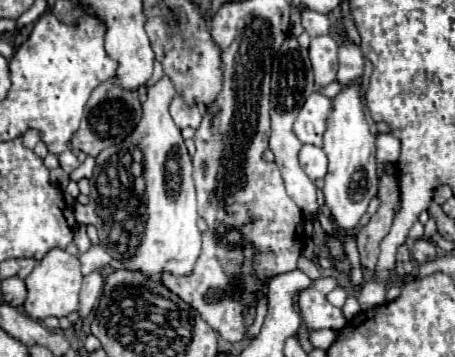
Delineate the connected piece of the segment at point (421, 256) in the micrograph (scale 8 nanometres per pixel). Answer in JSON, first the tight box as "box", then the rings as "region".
{"box":[411,240,435,264],"region":[[[415,240],[413,246],[411,246],[411,256],[415,262],[423,264],[423,262],[429,262],[429,260],[435,260],[435,244],[431,240]]]}

